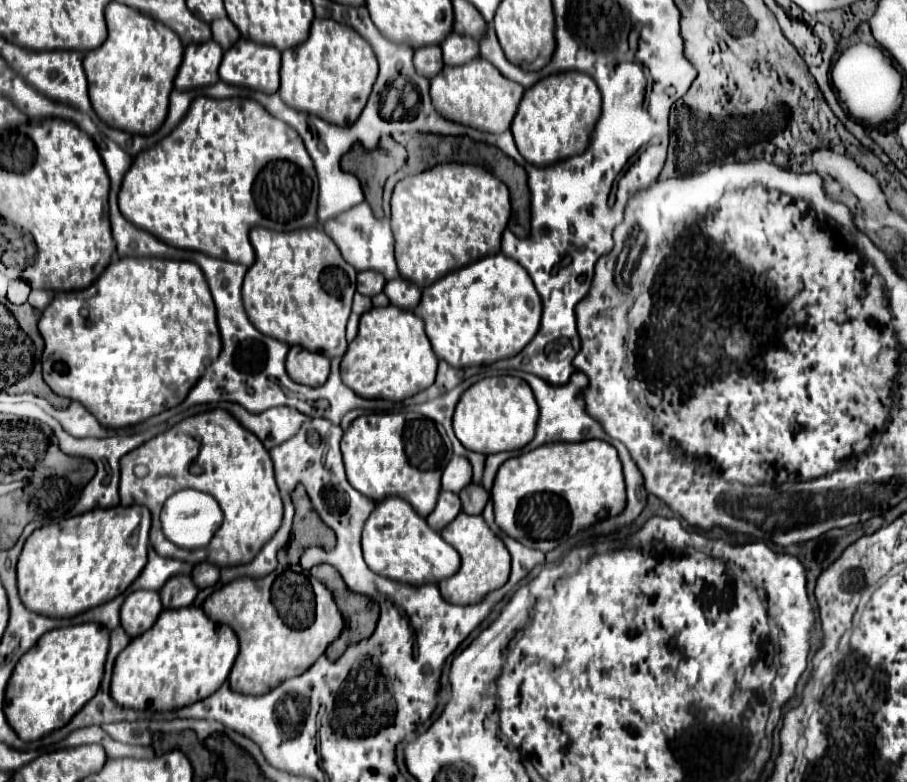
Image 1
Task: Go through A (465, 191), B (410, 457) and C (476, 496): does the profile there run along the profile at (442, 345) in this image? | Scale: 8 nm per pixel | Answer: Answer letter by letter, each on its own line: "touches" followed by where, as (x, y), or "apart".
A: touches (460, 268)
B: apart
C: apart

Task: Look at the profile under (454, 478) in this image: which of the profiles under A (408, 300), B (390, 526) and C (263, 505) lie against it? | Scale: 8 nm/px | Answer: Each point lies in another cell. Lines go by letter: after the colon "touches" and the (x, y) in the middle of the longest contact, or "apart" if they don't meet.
A: apart
B: apart
C: apart

